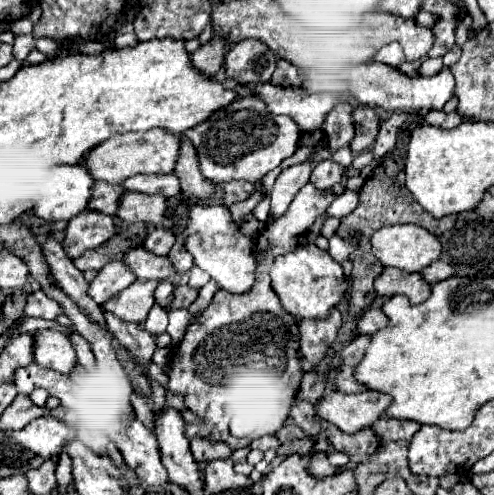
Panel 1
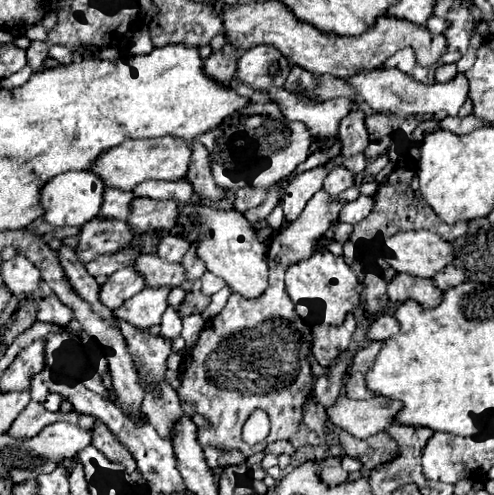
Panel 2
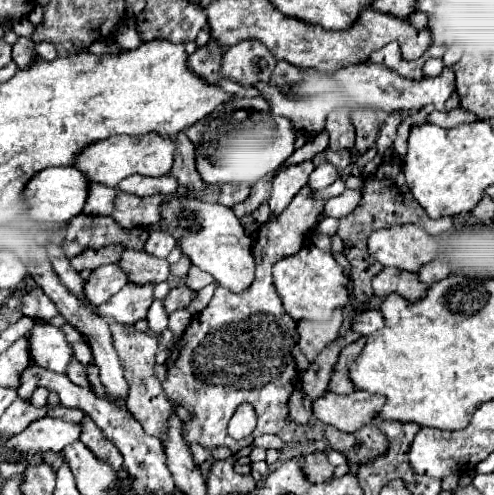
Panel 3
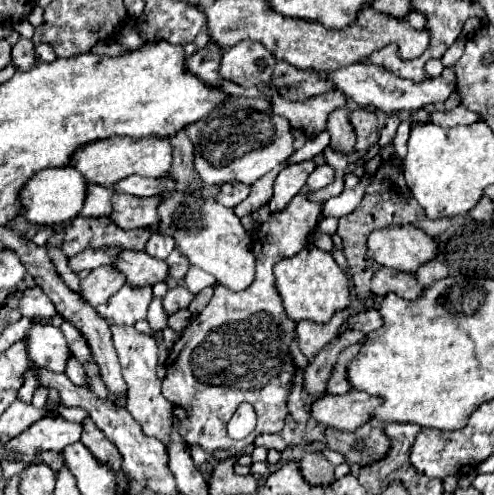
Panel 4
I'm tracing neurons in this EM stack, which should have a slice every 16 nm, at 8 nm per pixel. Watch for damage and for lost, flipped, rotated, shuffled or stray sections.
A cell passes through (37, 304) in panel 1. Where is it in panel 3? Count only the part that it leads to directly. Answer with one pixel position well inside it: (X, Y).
(35, 304)

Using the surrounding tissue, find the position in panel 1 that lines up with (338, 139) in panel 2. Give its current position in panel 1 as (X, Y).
(324, 133)

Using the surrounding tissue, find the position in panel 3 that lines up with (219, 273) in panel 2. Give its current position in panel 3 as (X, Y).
(205, 268)

